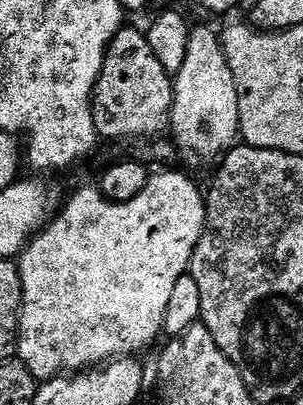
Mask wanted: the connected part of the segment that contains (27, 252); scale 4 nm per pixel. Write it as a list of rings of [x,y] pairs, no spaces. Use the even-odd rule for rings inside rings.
[[[161,172],[150,179],[148,186],[138,196],[122,204],[114,204],[107,200],[101,193],[100,187],[81,188],[73,197],[64,201],[63,207],[57,215],[38,231],[25,246],[24,252],[19,257],[21,269],[21,315],[17,329],[17,356],[25,363],[27,370],[35,374],[39,382],[51,380],[62,374],[73,374],[78,370],[88,370],[100,366],[108,361],[122,356],[133,356],[145,352],[157,340],[157,335],[162,335],[167,306],[171,303],[171,294],[175,291],[175,282],[186,275],[189,264],[193,261],[195,246],[205,229],[205,196],[197,189],[197,184],[189,176],[181,172]]]

